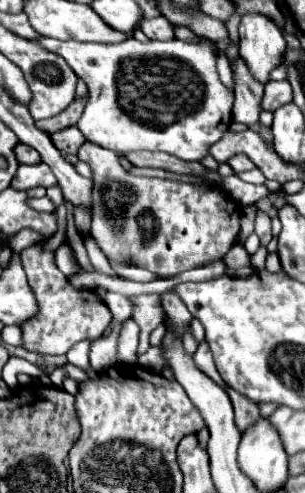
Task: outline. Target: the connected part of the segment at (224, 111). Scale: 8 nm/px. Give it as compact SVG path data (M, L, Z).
M42 36L38 44L60 54L88 86L86 108L76 124L84 138L118 154L130 150L162 150L182 160L202 160L208 156L208 148L216 144L232 124L234 92L228 92L228 88L220 82L210 40L200 44L184 40L142 44L136 38L128 38L120 44L86 44Z

